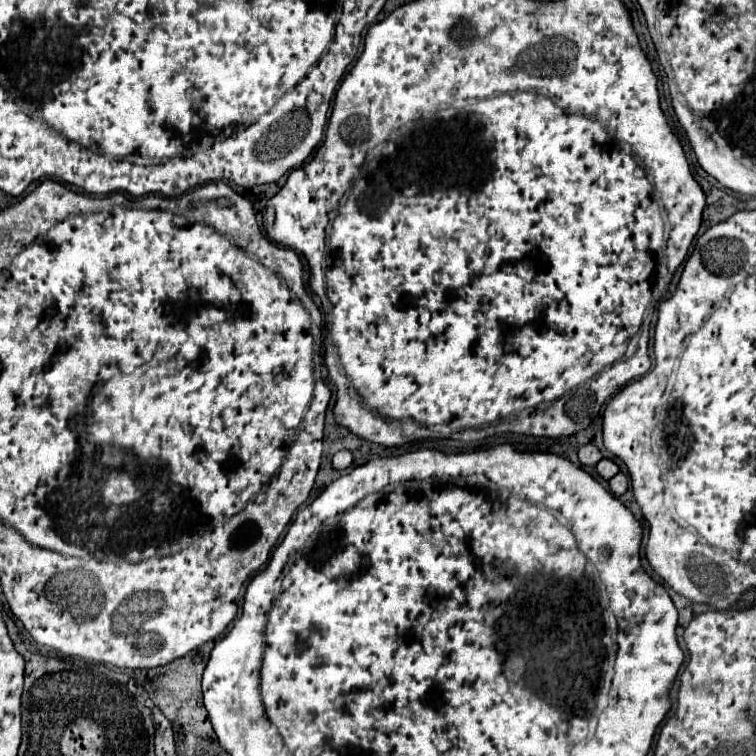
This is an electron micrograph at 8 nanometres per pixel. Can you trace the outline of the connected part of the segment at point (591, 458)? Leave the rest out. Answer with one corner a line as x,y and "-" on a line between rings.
585,444
579,448
579,462
583,466
595,466
601,458
603,458
603,454
599,452
599,448
595,444

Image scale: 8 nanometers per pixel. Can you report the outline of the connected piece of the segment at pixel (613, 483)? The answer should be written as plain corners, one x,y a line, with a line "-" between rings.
621,472
609,480
609,488
611,488
611,492
613,492
615,496
621,496
621,494
625,494
627,486
629,486
629,482
627,482
627,476
625,476
625,474
621,474

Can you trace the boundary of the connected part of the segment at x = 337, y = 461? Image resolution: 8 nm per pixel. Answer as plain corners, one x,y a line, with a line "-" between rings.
339,450
339,452
333,456
333,468
337,468
337,470
349,468
351,462
353,462
353,454
351,454
351,450

